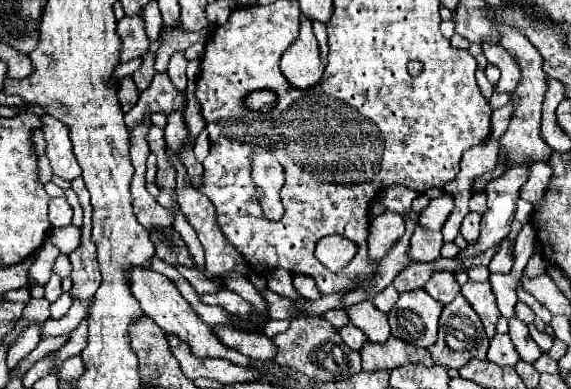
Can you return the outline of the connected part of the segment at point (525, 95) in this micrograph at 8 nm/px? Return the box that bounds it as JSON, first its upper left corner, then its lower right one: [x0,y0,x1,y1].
[499,27,551,169]

